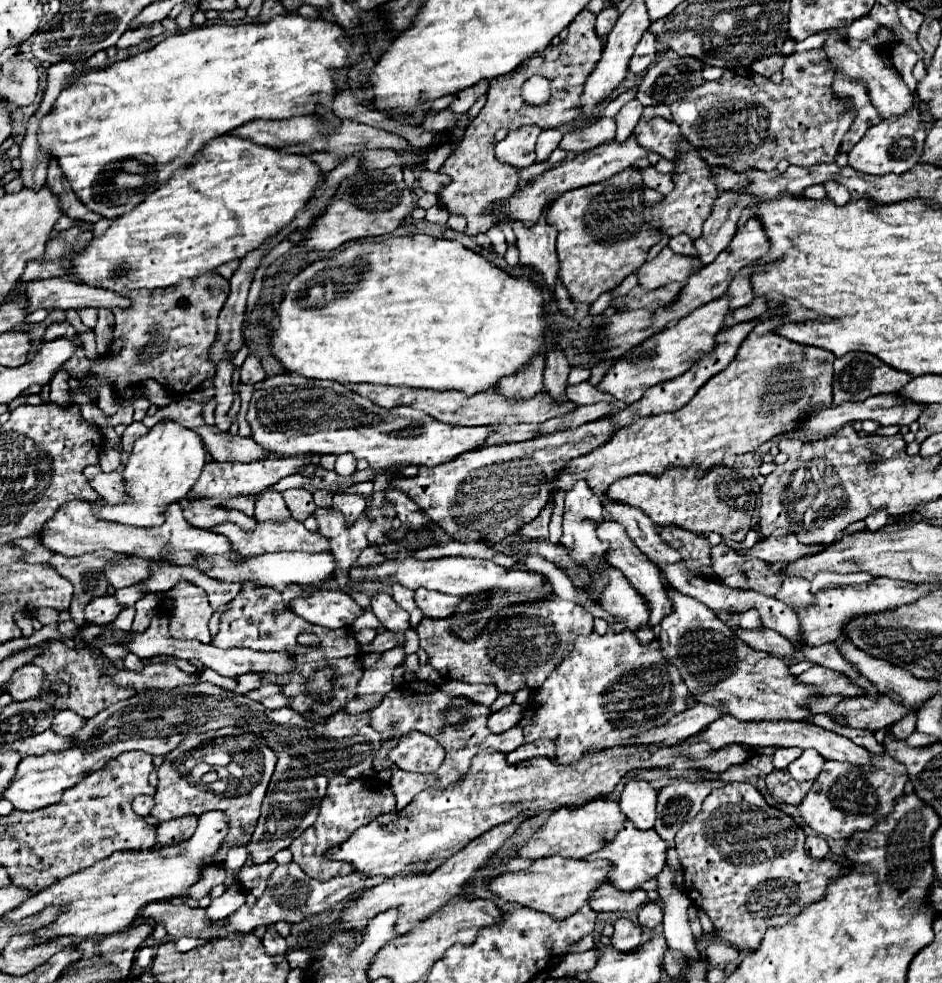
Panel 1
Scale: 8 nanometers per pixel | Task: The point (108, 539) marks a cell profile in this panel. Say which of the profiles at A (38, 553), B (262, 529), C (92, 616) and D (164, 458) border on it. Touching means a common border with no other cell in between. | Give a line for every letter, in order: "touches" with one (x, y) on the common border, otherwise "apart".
A: touches (48, 548)
B: touches (228, 540)
C: apart
D: touches (133, 524)

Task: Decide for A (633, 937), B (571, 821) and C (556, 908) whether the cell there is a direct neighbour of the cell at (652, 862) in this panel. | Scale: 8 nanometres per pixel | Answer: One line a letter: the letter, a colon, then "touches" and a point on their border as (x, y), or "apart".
A: apart
B: touches (610, 841)
C: touches (608, 860)

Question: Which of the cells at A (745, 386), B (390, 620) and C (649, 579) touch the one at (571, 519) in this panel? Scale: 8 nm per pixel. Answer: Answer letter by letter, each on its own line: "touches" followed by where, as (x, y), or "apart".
A: touches (588, 484)
B: apart
C: touches (601, 539)

